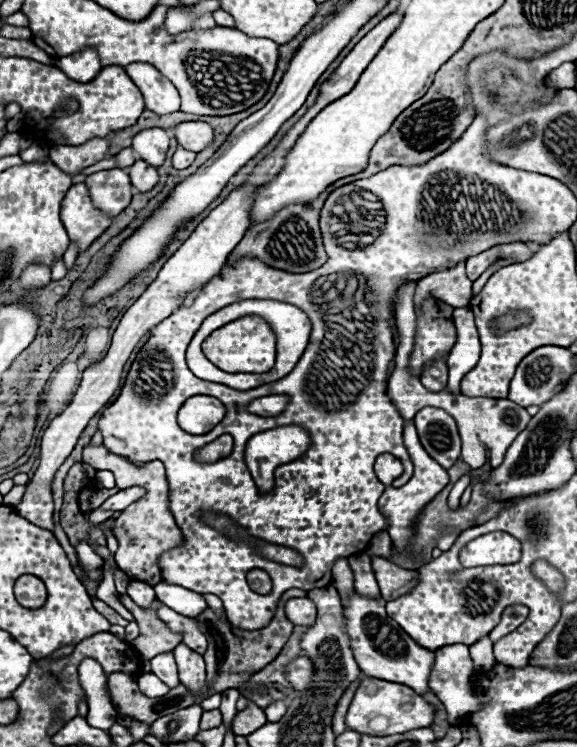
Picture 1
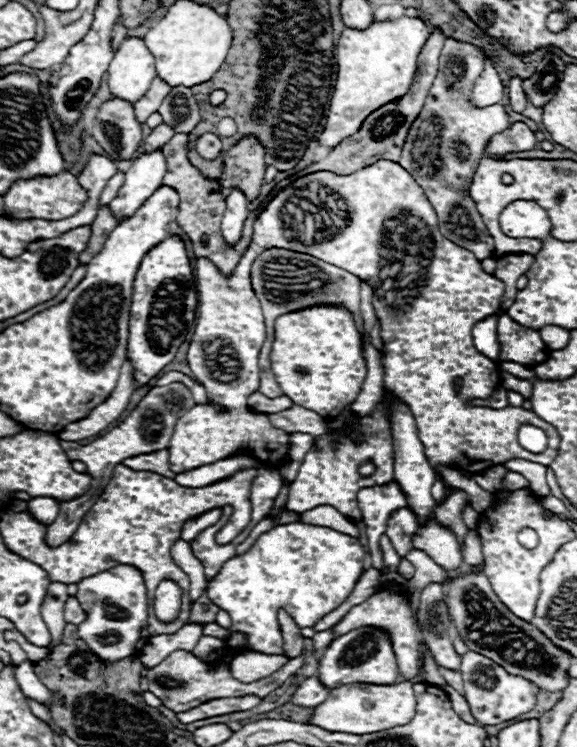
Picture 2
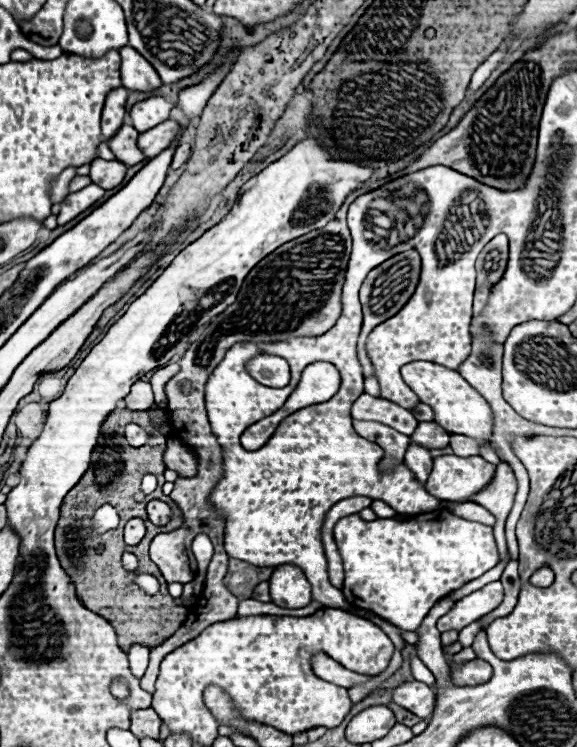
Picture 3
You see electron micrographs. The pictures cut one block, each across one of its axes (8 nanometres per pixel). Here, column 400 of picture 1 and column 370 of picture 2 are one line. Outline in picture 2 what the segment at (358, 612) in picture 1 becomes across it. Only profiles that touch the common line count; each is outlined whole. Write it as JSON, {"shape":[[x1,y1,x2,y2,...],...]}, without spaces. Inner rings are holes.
{"shape":[[372,628,352,630,332,640,330,646,324,650,320,658,320,666,318,666,318,678,330,690,342,684,354,684,354,682,384,686,384,684,392,684,398,674,400,674,398,664,396,664,388,636,382,630,372,630]]}

